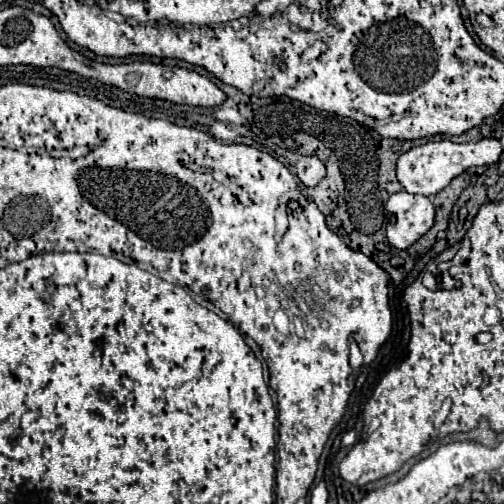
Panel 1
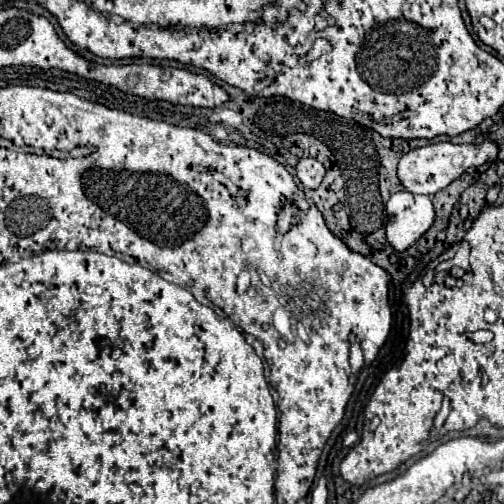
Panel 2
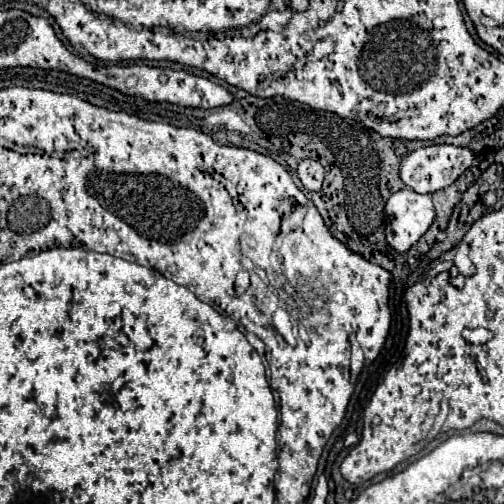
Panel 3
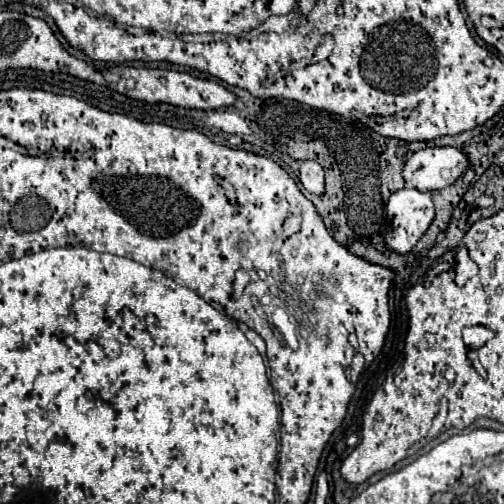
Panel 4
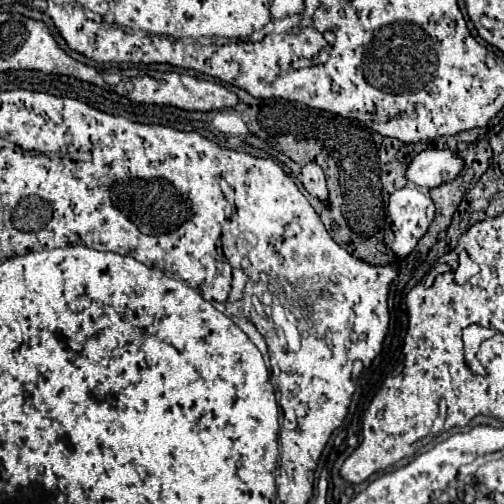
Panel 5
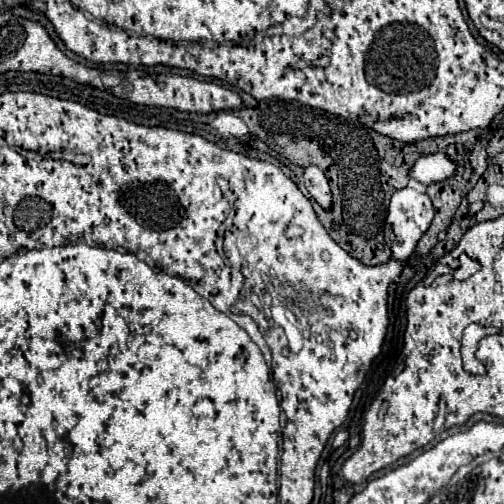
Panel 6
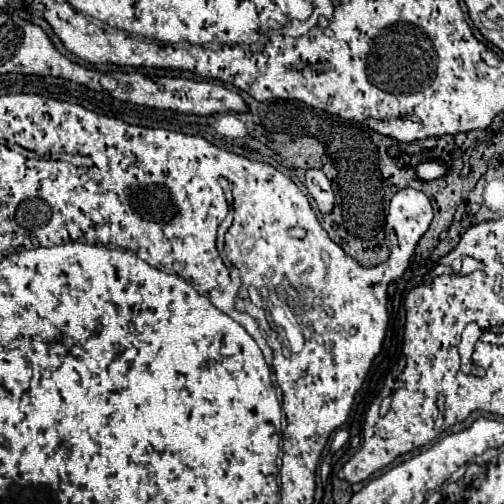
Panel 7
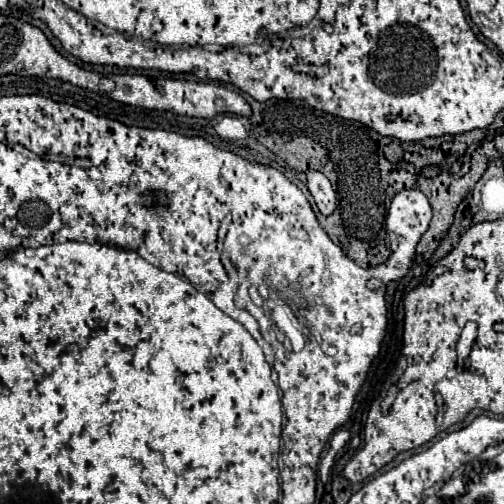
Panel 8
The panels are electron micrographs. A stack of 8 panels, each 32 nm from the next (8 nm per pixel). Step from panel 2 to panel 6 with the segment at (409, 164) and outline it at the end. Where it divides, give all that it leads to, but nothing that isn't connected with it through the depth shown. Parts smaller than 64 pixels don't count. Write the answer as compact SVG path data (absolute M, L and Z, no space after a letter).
M444 152L422 154L410 168L410 178L424 186L432 186L436 182L452 178L456 170L458 170L458 164Z

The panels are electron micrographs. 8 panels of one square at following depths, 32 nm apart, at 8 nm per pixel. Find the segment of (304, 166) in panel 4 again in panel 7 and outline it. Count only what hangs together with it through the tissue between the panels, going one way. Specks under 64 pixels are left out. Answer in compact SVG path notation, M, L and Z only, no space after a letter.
M318 168L306 170L304 186L306 186L306 190L312 194L312 198L316 200L316 204L318 204L318 208L320 208L322 212L330 212L330 210L332 210L332 206L334 206L334 194L332 194L330 182L328 182L328 178L324 176L322 170L318 170Z

